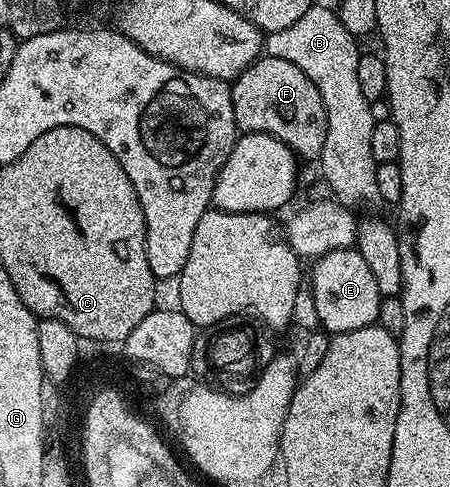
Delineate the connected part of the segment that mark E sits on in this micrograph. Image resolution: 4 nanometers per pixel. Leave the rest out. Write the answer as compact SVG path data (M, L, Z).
M354 247L335 249L314 261L309 287L313 302L317 302L317 318L328 333L338 334L349 330L361 330L379 319L377 278L373 278L365 258Z

